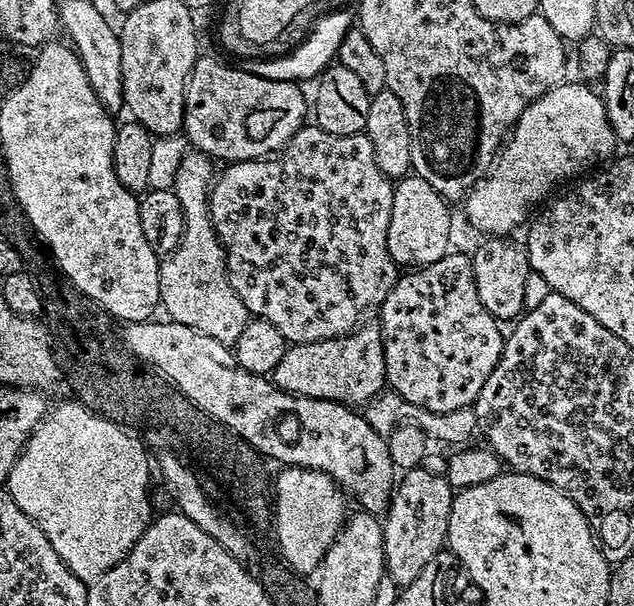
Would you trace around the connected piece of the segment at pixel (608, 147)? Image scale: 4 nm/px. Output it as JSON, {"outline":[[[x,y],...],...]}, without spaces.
{"outline":[[[581,81],[569,82],[552,87],[518,117],[518,122],[510,131],[492,169],[469,194],[465,195],[466,218],[482,236],[509,235],[509,230],[516,229],[522,221],[525,223],[531,217],[530,209],[538,205],[541,207],[555,193],[553,190],[561,182],[585,175],[591,168],[597,167],[615,153],[613,150],[614,146],[616,147],[616,139],[606,115],[606,103],[595,91],[594,94],[590,91],[593,89],[589,85]]]}

